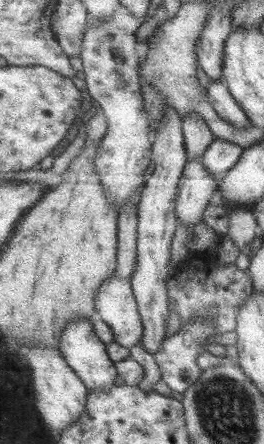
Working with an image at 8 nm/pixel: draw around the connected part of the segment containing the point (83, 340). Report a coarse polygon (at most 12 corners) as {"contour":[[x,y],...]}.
{"contour":[[78,318],[61,351],[90,390],[121,377],[94,319]]}

